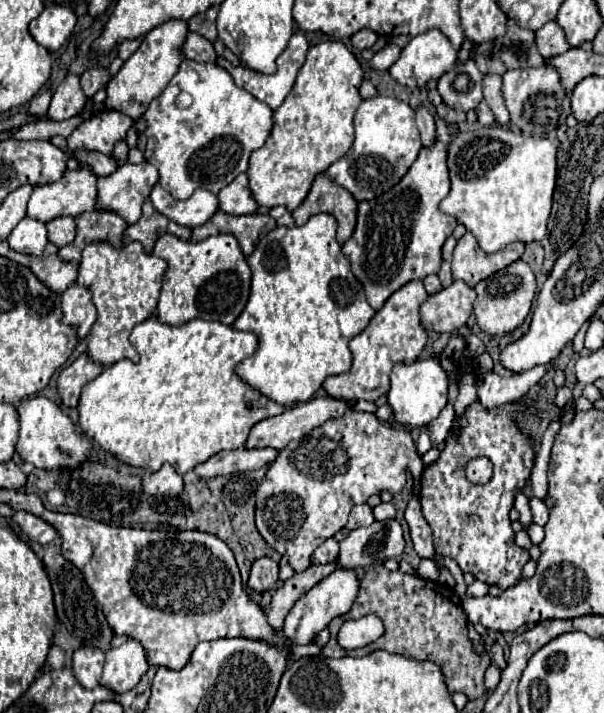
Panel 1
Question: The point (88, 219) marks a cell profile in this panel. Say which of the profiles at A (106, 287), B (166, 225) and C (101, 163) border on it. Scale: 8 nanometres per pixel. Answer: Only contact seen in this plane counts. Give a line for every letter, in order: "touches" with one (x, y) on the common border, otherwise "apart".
A: touches (98, 241)
B: touches (122, 234)
C: apart

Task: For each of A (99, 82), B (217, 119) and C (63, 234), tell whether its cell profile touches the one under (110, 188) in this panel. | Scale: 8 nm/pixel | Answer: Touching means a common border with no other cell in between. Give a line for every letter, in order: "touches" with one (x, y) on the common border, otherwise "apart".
A: apart
B: touches (154, 167)
C: apart

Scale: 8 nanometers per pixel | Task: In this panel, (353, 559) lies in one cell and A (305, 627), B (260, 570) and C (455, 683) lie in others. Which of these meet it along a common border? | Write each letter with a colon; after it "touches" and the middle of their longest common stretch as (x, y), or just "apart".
A: touches (350, 567)
B: apart
C: touches (372, 566)

